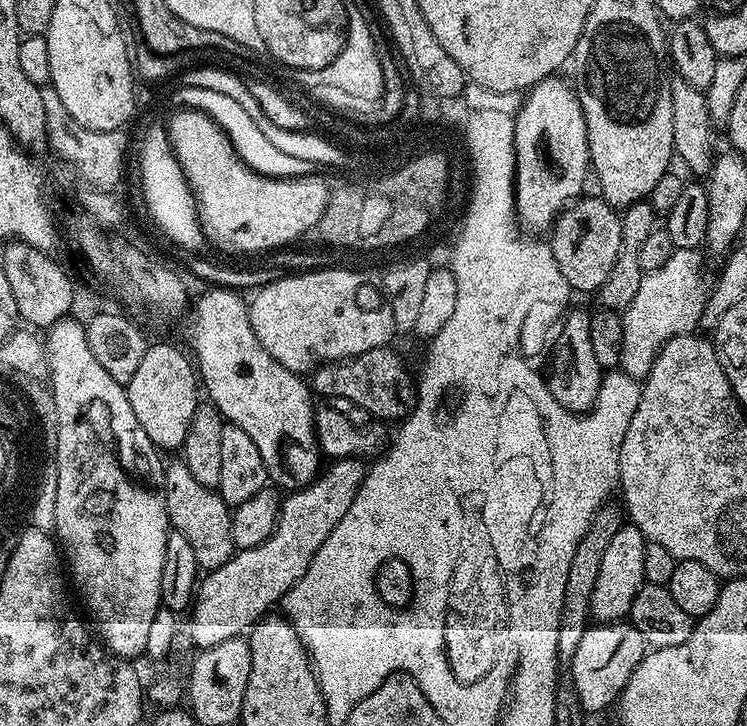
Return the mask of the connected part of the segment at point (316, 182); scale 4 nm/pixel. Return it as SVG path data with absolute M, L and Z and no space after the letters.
M176 110L172 121L167 121L169 145L173 156L177 159L185 175L186 182L195 192L196 206L200 215L201 230L204 238L212 236L212 240L224 248L264 248L268 244L274 244L276 232L292 230L292 236L296 232L304 232L316 216L320 216L320 207L324 204L325 181L319 179L319 175L295 177L293 180L275 180L269 176L258 174L238 158L230 138L222 131L214 121L205 114L195 110Z

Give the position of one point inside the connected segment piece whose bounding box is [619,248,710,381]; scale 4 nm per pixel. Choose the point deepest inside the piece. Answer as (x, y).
(670, 302)

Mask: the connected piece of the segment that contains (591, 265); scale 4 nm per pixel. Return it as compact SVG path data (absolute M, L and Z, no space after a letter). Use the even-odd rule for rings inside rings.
M599 195L587 196L573 200L557 216L550 229L550 243L554 262L558 262L558 270L562 270L562 278L566 278L569 289L573 293L596 294L606 278L610 278L610 270L614 270L614 262L622 246L621 213L611 208Z

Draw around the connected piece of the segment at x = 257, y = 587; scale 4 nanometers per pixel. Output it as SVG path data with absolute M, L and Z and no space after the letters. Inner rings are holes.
M333 459L330 464L329 468L327 465L311 481L310 486L297 487L283 497L276 528L272 531L272 536L266 538L266 542L253 548L239 549L225 564L211 569L205 575L208 577L205 580L203 577L199 581L195 597L190 605L190 615L187 617L187 619L189 618L188 636L197 644L195 646L197 649L203 650L210 646L218 646L218 642L226 642L235 636L243 637L265 613L275 609L272 607L275 604L277 607L283 601L284 595L296 585L298 578L302 578L302 574L306 574L318 546L322 546L322 542L326 542L330 530L334 530L334 526L338 522L342 522L342 514L346 514L346 510L350 510L350 502L354 502L354 494L359 490L360 483L364 481L366 464L363 459Z

